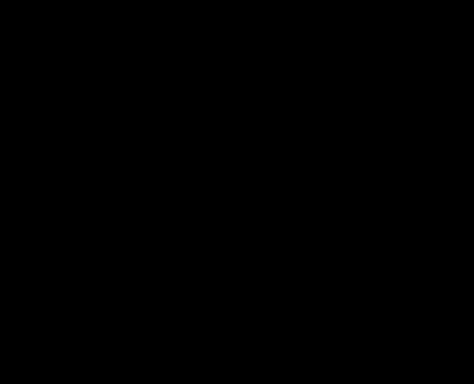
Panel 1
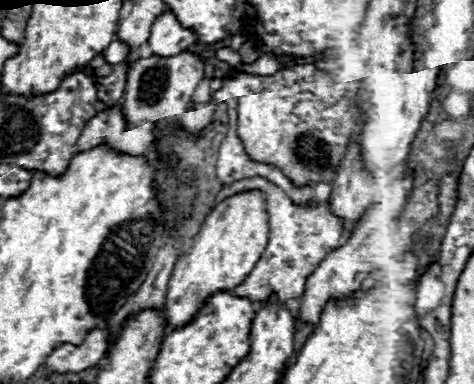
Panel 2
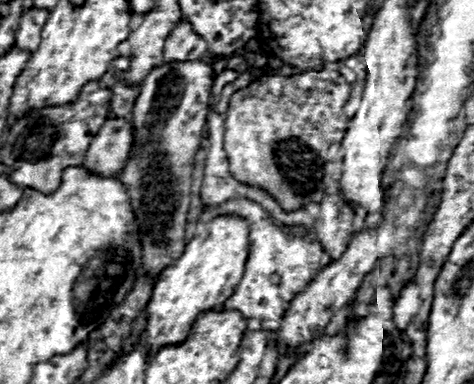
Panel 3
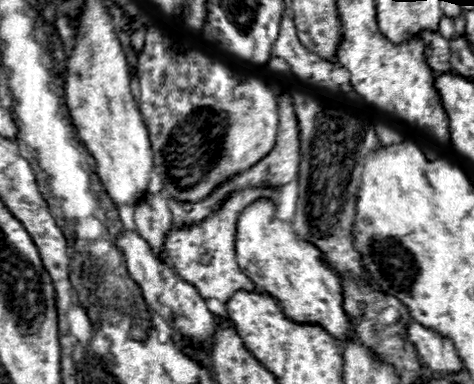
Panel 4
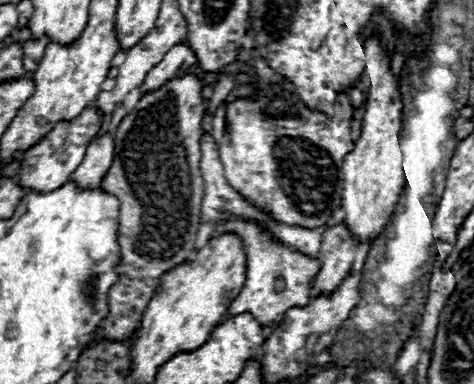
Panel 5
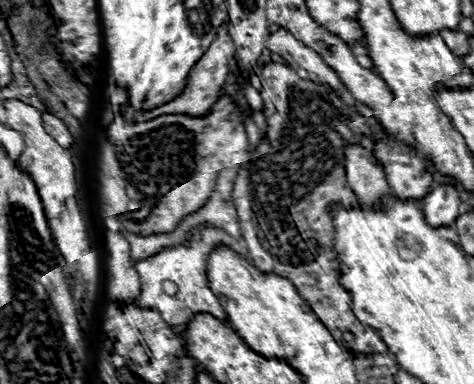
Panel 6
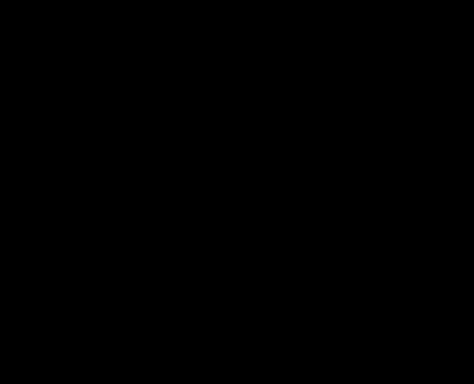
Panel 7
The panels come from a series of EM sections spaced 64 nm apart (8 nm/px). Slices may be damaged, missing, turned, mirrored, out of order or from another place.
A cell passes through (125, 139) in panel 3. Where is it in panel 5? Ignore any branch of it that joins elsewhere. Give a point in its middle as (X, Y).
(99, 157)

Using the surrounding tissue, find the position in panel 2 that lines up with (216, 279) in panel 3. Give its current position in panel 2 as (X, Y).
(228, 269)

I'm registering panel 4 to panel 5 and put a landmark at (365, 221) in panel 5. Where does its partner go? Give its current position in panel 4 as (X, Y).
(130, 201)

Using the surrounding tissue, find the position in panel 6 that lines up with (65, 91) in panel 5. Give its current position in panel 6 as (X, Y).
(418, 74)

